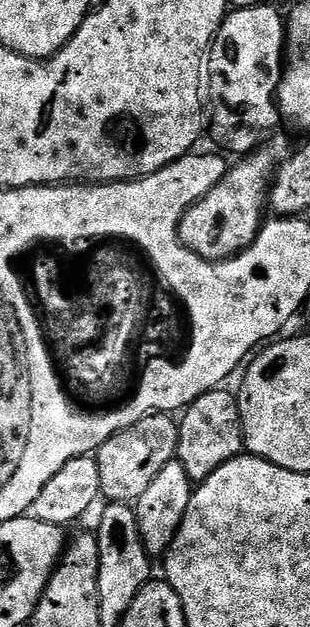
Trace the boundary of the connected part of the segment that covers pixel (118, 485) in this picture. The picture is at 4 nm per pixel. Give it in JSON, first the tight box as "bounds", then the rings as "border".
{"bounds":[94,413,179,503],"border":[[[155,413],[110,437],[94,454],[101,471],[102,496],[111,503],[137,503],[149,491],[149,483],[161,475],[161,467],[176,460],[178,438],[179,422],[166,413]]]}

